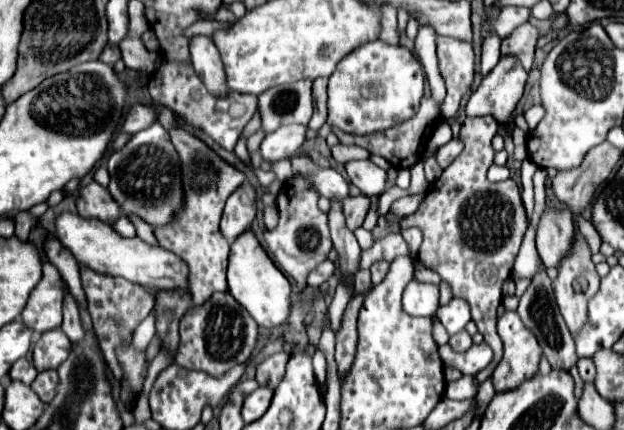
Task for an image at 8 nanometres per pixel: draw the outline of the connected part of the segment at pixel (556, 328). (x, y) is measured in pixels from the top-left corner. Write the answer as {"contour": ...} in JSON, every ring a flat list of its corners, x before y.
{"contour":[[541,263,539,271,535,273,535,277,531,277,531,285,527,287,527,291,523,293,523,297,519,299,519,307,517,307,517,315,521,317,521,321,525,323,525,327,531,329,531,333,537,337,545,357,549,359,553,369,561,369,561,371,569,371,575,363,577,363,577,353,575,353,575,341,559,313,555,295,553,295,553,281,547,275,545,265]]}

